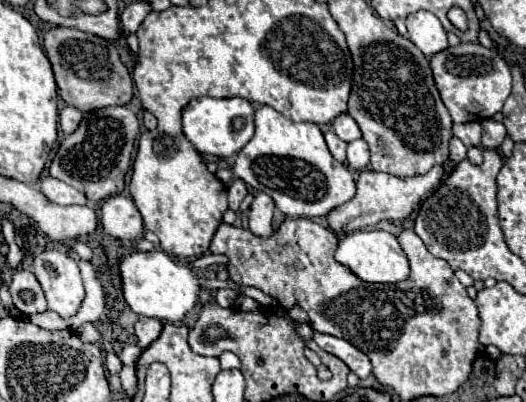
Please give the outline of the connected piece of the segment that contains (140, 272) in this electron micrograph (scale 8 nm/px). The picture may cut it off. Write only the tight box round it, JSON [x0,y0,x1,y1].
[118,251,238,323]

